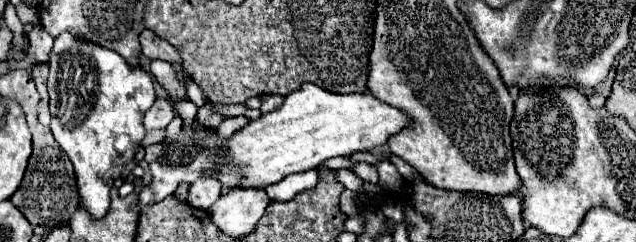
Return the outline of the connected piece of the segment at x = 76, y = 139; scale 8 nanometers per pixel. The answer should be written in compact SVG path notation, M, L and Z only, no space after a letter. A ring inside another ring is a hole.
M71 34L55 40L49 68L47 86L53 136L75 168L79 206L95 220L103 218L109 210L113 180L133 160L145 136L143 114L155 100L153 80L143 68L127 66L125 58L113 50L103 50Z

